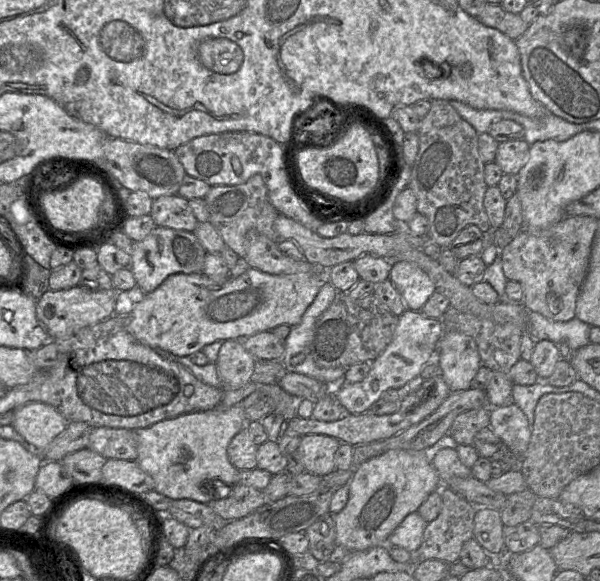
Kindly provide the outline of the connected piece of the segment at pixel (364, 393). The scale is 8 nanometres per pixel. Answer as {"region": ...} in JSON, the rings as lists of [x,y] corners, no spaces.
{"region":[[[406,309],[398,320],[392,341],[384,351],[371,362],[371,369],[361,382],[345,383],[337,392],[337,400],[349,414],[363,414],[378,401],[382,393],[390,388],[401,389],[420,375],[423,366],[432,361],[437,353],[437,344],[445,330],[442,319],[430,318]]]}

